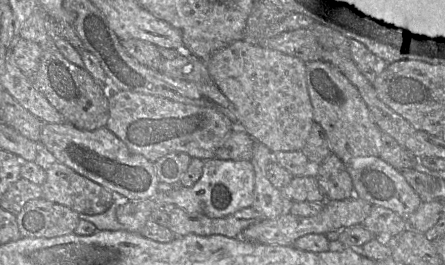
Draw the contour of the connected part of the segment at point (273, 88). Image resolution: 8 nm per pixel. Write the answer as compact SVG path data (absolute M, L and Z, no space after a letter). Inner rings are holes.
M244 40L216 51L205 62L213 82L237 109L238 127L246 131L255 141L266 145L274 154L304 150L315 123L306 62Z

